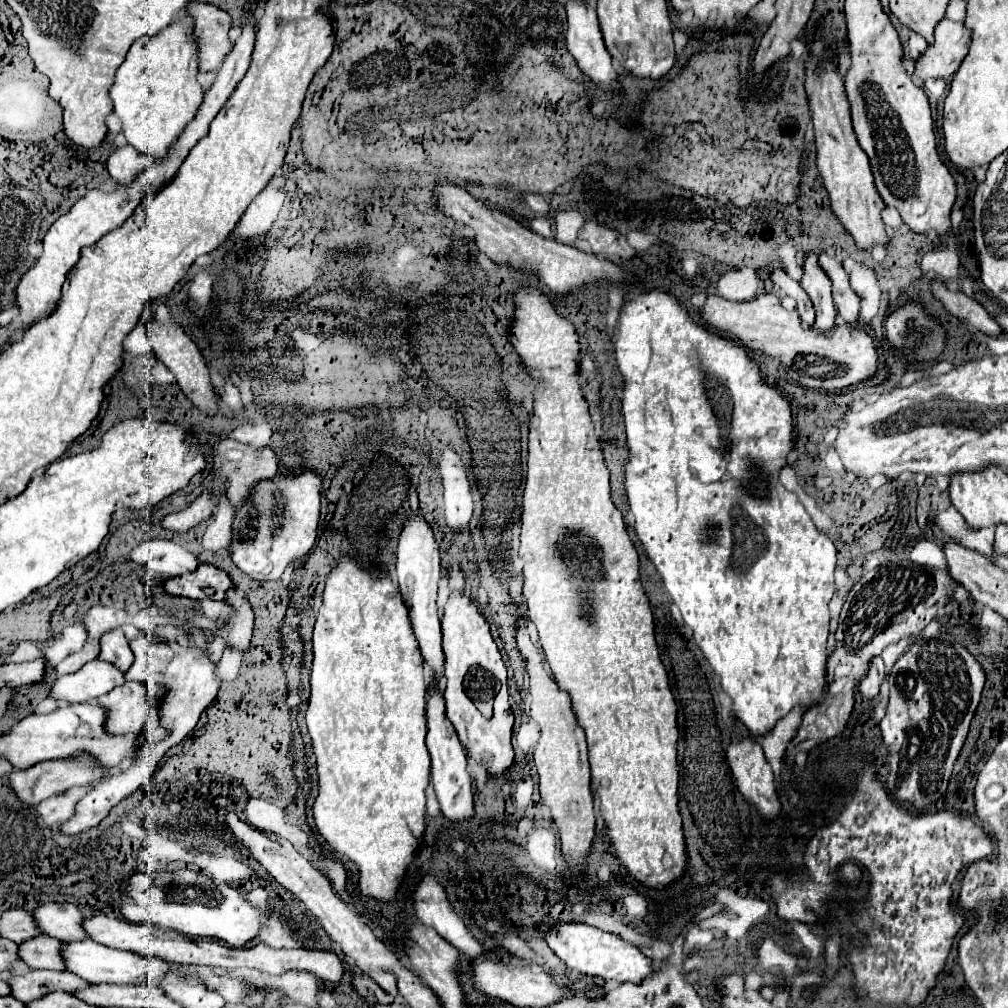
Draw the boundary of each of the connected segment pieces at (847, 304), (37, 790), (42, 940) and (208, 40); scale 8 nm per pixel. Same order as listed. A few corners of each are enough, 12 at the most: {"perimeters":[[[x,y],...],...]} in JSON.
{"perimeters":[[[820,254],[818,262],[832,280],[840,318],[854,324],[860,298],[836,258]],[[92,756],[14,770],[8,786],[20,802],[38,806],[102,770]],[[34,936],[18,944],[30,968],[64,970],[62,942]],[[190,2],[200,72],[222,66],[232,50],[232,18],[216,6]]]}

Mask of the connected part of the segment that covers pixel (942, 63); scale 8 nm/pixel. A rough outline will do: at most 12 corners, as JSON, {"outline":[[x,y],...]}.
{"outline":[[944,18],[914,76],[950,78],[968,54],[970,28]]}

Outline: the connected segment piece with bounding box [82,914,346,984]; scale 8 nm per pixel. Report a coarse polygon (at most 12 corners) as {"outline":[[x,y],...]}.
{"outline":[[106,914],[90,940],[166,962],[304,970],[332,984],[346,972],[326,950],[228,948]]}

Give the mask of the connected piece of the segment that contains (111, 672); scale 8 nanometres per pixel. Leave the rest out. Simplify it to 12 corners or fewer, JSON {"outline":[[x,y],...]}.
{"outline":[[104,660],[58,676],[50,698],[82,704],[110,692],[124,674]]}

